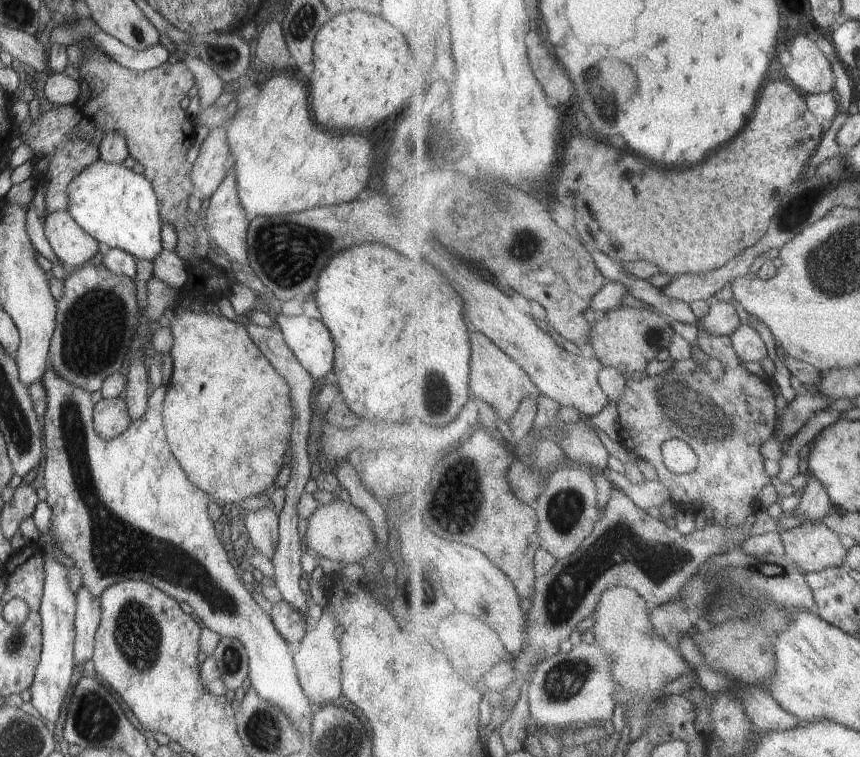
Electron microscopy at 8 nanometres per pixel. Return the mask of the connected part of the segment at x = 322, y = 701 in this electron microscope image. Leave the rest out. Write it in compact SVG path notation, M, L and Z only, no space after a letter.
M325 605L319 620L311 623L303 638L299 641L297 652L292 656L296 668L296 675L303 694L308 698L311 706L331 705L331 700L341 696L340 686L340 648L334 628L337 626L336 616L331 607Z

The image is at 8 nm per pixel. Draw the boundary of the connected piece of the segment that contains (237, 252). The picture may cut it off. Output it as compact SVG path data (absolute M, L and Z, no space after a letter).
M230 165L226 169L223 180L210 196L204 219L208 236L215 242L219 250L225 252L225 258L229 262L235 261L240 265L247 264L246 228L248 227L248 220L246 219L246 212L239 204L239 199L236 195L235 173Z

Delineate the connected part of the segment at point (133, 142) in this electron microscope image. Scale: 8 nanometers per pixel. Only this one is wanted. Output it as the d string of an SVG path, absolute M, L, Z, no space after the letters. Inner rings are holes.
M89 37L78 41L82 50L82 62L78 65L80 91L74 106L83 116L94 120L96 130L120 132L126 138L128 154L143 165L142 175L149 180L159 205L159 216L163 223L171 225L177 235L174 253L195 264L192 257L196 247L196 230L182 216L187 211L186 200L194 193L190 179L191 167L184 160L187 149L194 142L194 120L185 116L179 107L187 90L195 84L194 76L183 61L167 60L149 69L149 72L134 71L111 60L103 51L95 49ZM149 136L161 140L147 140Z

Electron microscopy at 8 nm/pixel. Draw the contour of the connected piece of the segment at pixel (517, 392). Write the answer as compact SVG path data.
M474 330L470 335L472 342L471 394L490 404L494 412L509 424L525 397L540 400L543 394L519 364L503 352L485 333Z

